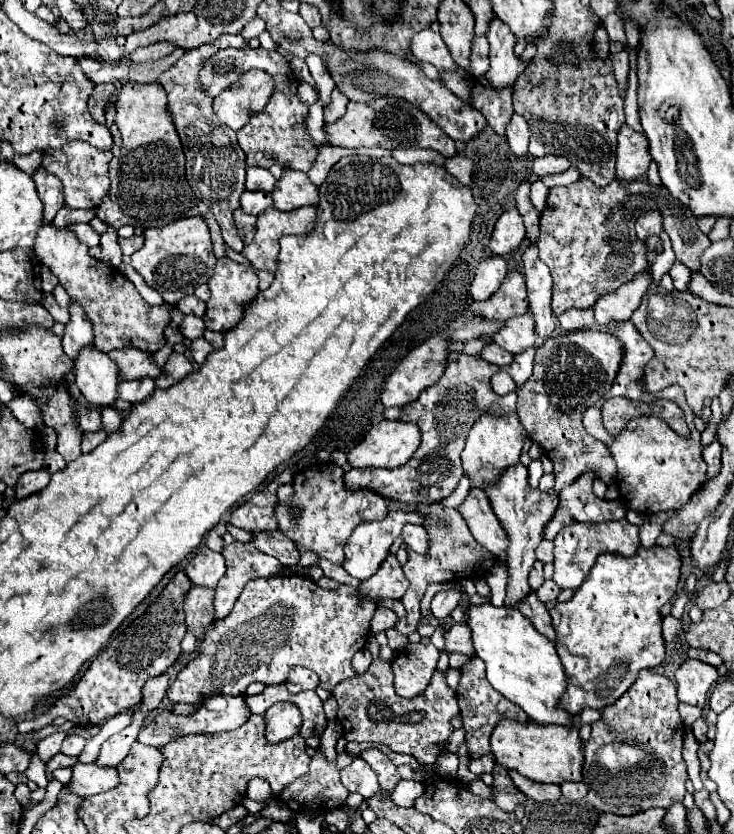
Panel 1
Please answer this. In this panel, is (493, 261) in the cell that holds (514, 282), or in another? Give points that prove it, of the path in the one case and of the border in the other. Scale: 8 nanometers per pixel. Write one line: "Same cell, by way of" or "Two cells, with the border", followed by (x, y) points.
Two cells, with the border (471, 301), (486, 301), (493, 293), (496, 293), (501, 283), (505, 280), (510, 267)

